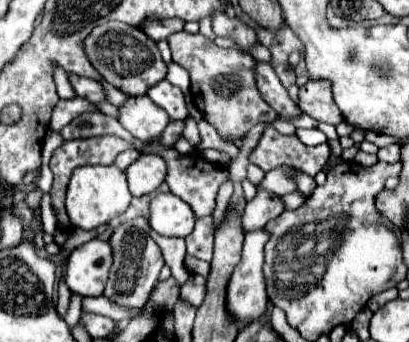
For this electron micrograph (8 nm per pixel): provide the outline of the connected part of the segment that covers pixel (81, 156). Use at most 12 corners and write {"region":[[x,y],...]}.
{"region":[[114,135],[64,141],[50,159],[58,229],[70,231],[64,193],[80,165],[112,165],[132,145]]}

